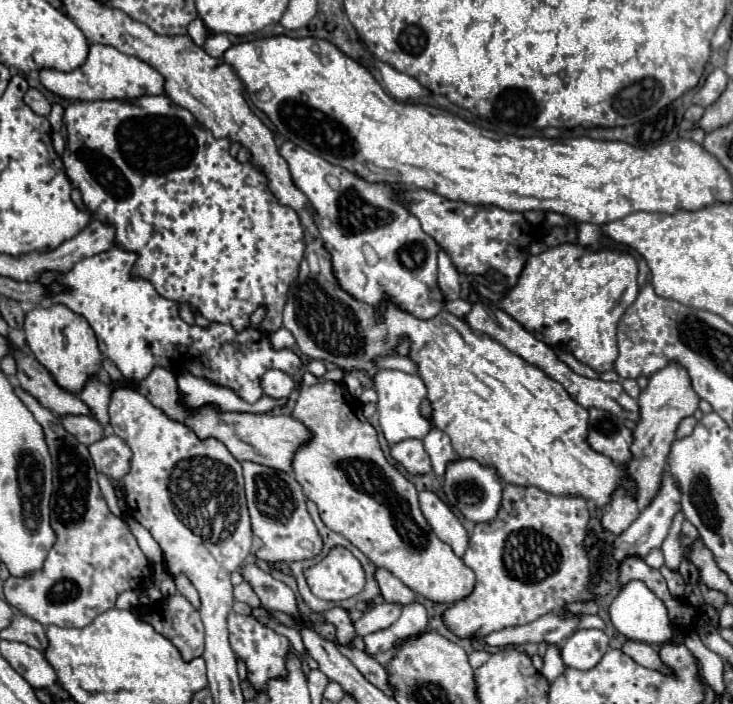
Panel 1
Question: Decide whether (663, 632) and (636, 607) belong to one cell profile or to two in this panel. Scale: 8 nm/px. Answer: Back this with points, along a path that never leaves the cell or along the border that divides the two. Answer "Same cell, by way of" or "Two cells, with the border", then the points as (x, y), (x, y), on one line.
Same cell, by way of (650, 618)

